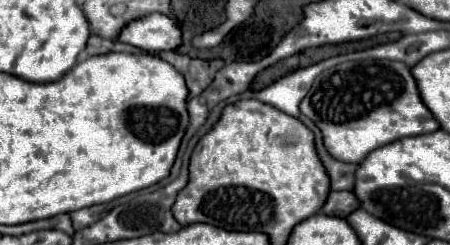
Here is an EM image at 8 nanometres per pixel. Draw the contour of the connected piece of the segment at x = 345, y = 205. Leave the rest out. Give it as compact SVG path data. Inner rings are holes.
M331 192L321 208L323 214L339 216L339 218L345 218L353 210L357 210L357 200L355 200L353 192Z

